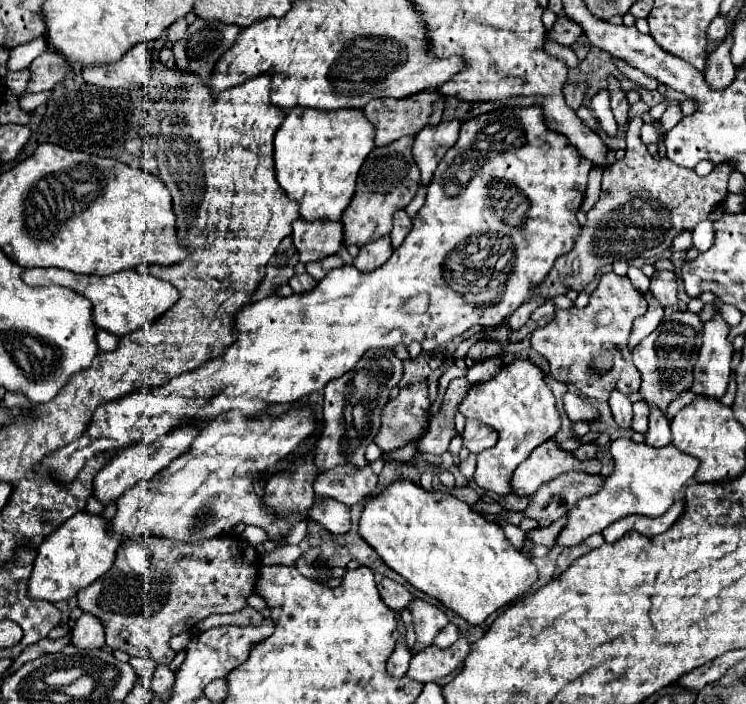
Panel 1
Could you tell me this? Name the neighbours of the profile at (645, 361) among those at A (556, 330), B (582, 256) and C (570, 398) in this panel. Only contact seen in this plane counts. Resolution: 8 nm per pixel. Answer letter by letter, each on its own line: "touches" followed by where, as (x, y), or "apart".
A: touches (637, 370)
B: apart
C: apart

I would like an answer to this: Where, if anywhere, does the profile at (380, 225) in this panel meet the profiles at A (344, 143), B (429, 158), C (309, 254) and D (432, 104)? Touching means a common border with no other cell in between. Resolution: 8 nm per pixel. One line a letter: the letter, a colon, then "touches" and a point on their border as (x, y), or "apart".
A: touches (356, 183)
B: touches (415, 160)
C: touches (343, 231)
D: touches (394, 140)

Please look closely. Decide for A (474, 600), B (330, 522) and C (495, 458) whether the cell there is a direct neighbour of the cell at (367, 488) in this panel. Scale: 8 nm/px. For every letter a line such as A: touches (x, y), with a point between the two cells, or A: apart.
A: touches (371, 495)
B: touches (333, 499)
C: apart

